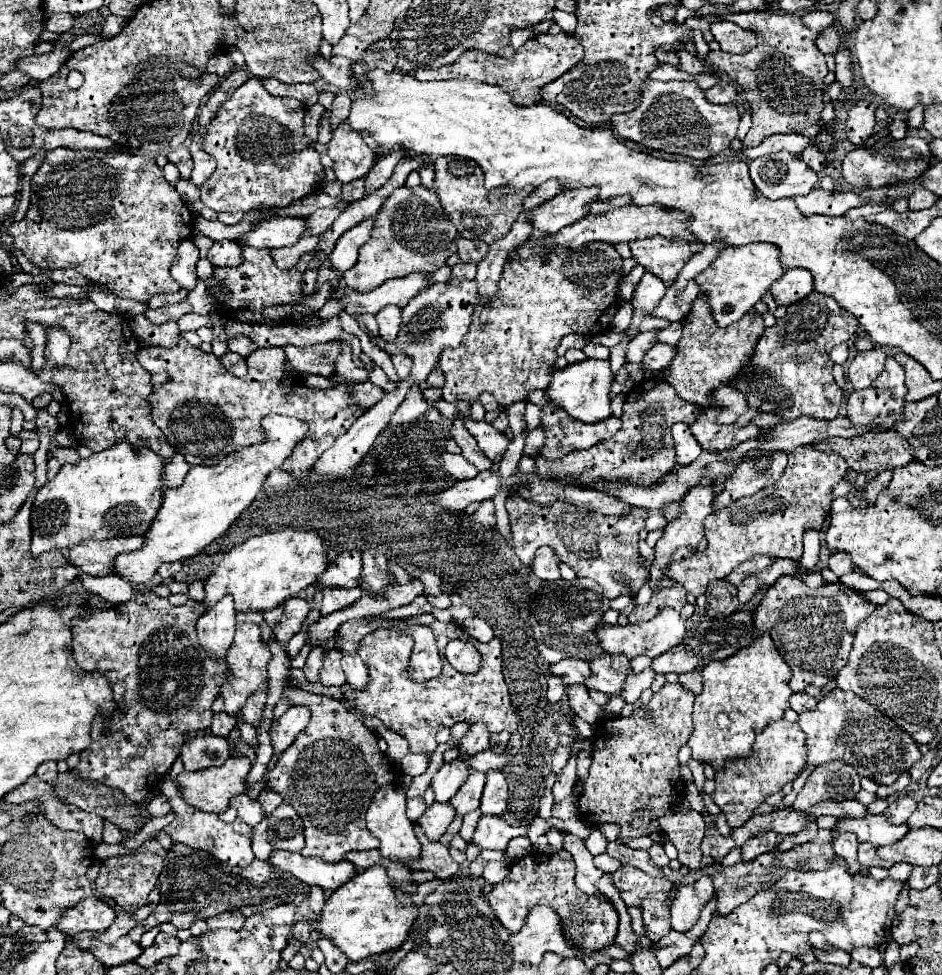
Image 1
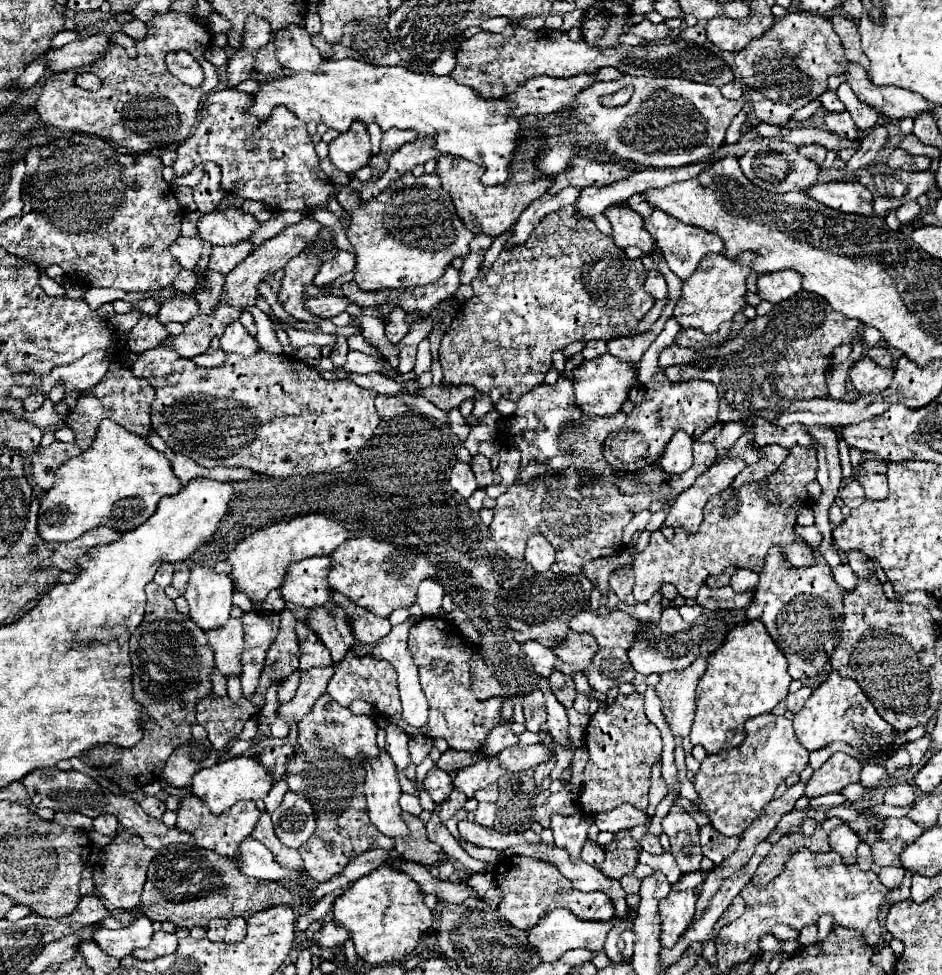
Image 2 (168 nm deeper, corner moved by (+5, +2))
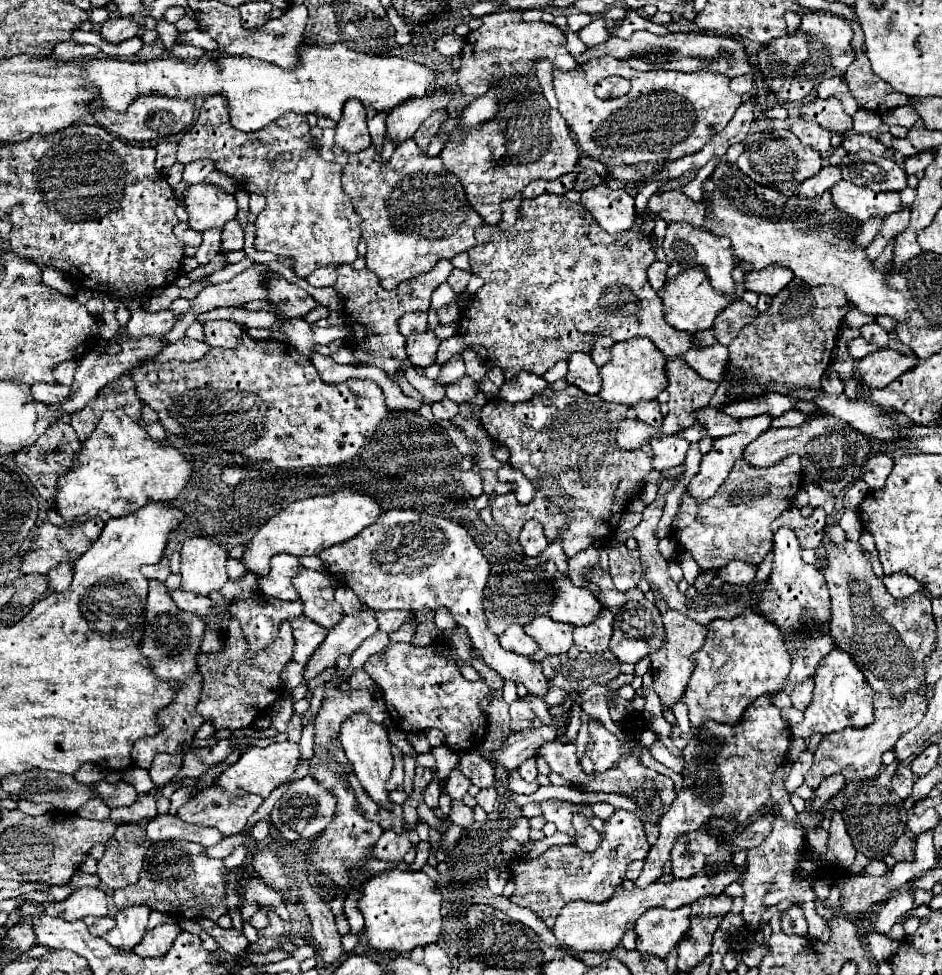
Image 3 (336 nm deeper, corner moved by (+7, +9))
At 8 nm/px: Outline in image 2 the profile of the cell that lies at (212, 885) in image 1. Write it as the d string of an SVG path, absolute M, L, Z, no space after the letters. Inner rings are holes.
M184 843L160 849L160 853L156 853L148 867L148 879L142 891L142 901L138 903L138 911L142 911L142 915L146 915L150 921L170 921L176 927L186 929L208 929L210 919L248 919L252 913L290 903L292 893L284 885L248 877L238 871L238 865L232 859L200 849L194 843Z

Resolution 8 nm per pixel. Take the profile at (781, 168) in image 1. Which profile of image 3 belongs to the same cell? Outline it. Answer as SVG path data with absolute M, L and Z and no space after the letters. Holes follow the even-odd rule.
M754 130L744 140L744 152L736 160L736 166L748 174L754 182L764 186L792 186L794 182L802 184L806 178L814 176L822 168L822 158L810 146L802 146L800 140L790 130Z

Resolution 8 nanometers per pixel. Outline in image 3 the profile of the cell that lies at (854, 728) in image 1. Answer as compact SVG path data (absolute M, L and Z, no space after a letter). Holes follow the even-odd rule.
M834 648L824 658L824 662L818 666L814 674L814 682L816 682L814 696L804 712L804 720L792 728L792 734L796 738L812 738L814 734L826 736L830 732L838 732L848 726L866 728L874 722L874 708L872 708L874 690L868 686L868 682L864 680L858 666L854 666L850 656L846 656L842 650Z

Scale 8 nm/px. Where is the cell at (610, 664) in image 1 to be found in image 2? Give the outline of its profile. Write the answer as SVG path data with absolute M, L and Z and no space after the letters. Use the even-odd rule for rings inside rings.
M568 631L566 637L562 641L558 641L552 651L556 653L560 665L556 665L558 671L572 675L574 671L586 671L586 667L590 665L590 659L596 655L598 651L598 643L596 639L588 637L586 633L576 633L576 631Z

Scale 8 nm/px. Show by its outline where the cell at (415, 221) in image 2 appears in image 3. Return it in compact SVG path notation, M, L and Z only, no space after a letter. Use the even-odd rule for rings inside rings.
M412 138L402 142L388 162L380 162L378 158L380 154L372 148L352 154L342 172L342 188L350 196L352 206L360 216L362 238L368 244L366 268L380 278L380 286L384 290L392 290L408 278L430 272L438 260L450 260L456 254L472 248L476 244L474 232L482 224L482 218L478 218L478 214L470 210L458 178L446 172L440 158L428 158L426 154L422 154Z

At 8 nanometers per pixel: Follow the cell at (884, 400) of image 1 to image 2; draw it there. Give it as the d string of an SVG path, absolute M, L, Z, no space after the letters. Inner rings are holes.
M870 347L868 357L874 359L882 367L892 367L892 355L890 355L890 351L886 347Z

